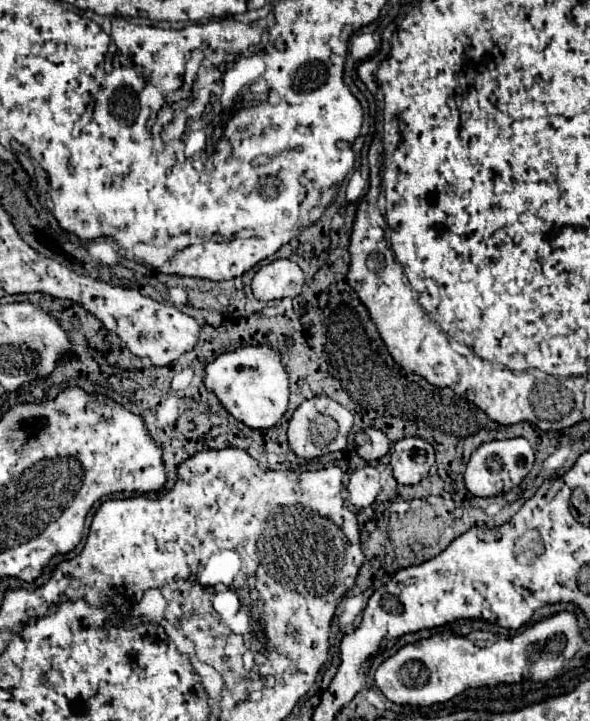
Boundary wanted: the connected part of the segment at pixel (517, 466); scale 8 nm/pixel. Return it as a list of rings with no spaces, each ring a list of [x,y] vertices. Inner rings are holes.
[[[524,437],[490,441],[478,447],[478,451],[474,451],[474,455],[470,457],[466,475],[464,475],[466,487],[476,497],[496,497],[496,495],[508,493],[510,489],[518,487],[522,479],[530,473],[532,465],[534,465],[534,451]]]

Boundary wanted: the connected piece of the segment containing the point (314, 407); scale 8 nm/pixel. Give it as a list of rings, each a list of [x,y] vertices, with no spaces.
[[[318,395],[318,397],[304,401],[294,411],[290,425],[288,425],[288,443],[290,443],[292,451],[302,459],[314,459],[314,457],[326,455],[326,453],[342,451],[342,449],[346,449],[346,441],[348,441],[352,423],[354,423],[354,417],[346,407],[342,407],[328,395]]]

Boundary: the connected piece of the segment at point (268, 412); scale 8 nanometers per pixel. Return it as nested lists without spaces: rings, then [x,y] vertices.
[[[270,345],[242,347],[218,355],[212,363],[204,367],[202,383],[208,391],[212,391],[220,399],[220,403],[232,417],[236,417],[250,429],[274,427],[288,407],[290,379],[282,365],[282,355],[274,351]]]

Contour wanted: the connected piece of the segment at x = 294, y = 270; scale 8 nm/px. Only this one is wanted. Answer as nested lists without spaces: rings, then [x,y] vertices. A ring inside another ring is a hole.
[[[276,259],[262,265],[252,280],[254,297],[260,301],[274,301],[284,297],[296,297],[302,291],[304,274],[290,259]]]

